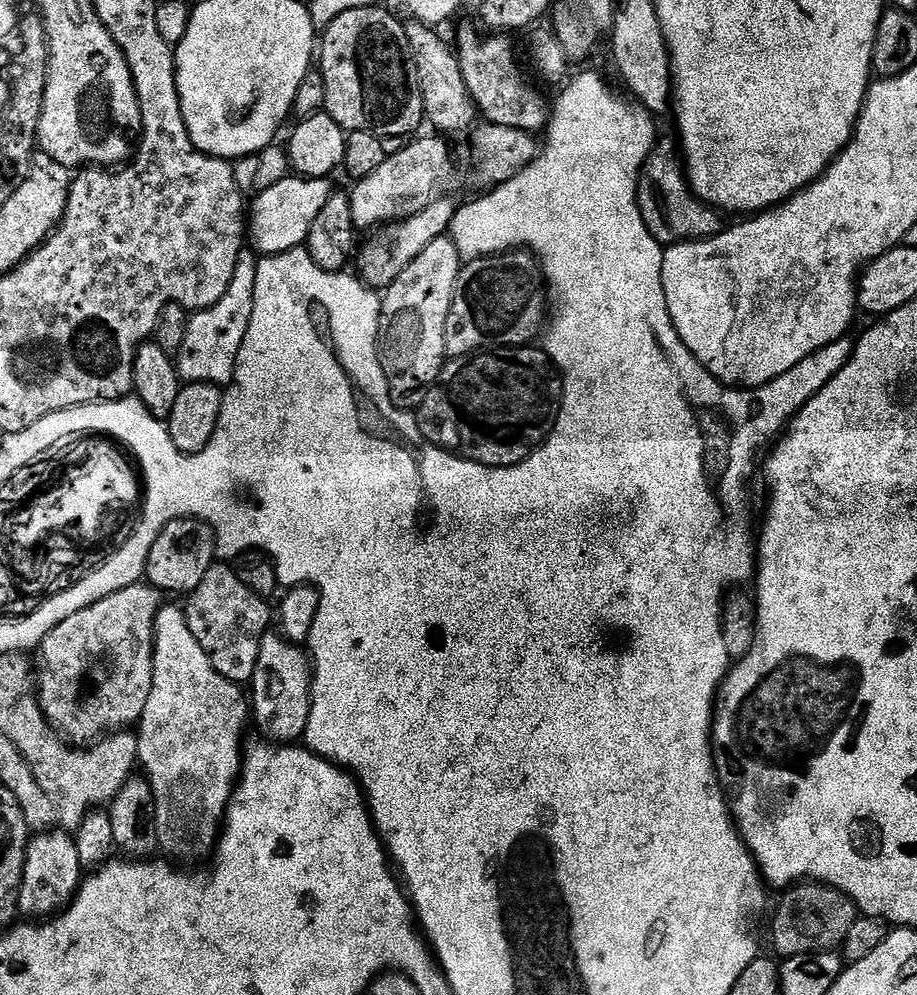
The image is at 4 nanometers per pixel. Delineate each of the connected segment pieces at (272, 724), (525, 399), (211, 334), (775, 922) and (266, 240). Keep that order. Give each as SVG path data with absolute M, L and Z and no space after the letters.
M269 634L262 638L262 646L258 650L258 666L254 666L254 674L250 681L250 716L260 727L260 732L267 741L281 746L291 745L304 735L310 722L310 706L312 705L312 662L303 647L292 644L279 634Z
M536 347L494 348L473 352L471 356L458 356L449 359L442 371L440 371L438 379L432 383L431 388L423 393L422 399L418 404L418 411L415 413L416 422L420 426L420 433L428 439L428 443L435 444L436 447L443 448L444 451L453 453L462 460L478 462L482 466L490 466L491 468L509 468L515 464L520 464L526 458L530 458L530 454L537 452L558 422L560 405L564 403L564 382L556 365L548 357L547 351L543 347Z
M255 251L241 252L238 266L234 270L234 278L230 282L230 290L226 290L226 294L214 306L199 309L189 319L182 350L174 358L181 381L217 386L232 383L238 350L242 350L242 338L246 338L250 314L254 314L254 278L258 278L257 259Z
M819 882L794 884L783 896L784 901L777 906L776 917L772 920L772 944L776 947L777 957L835 952L843 945L846 934L850 926L854 926L858 915L857 906L850 897L831 884Z
M295 174L278 182L278 186L270 186L255 193L256 201L250 204L250 244L261 257L277 256L301 247L310 234L310 226L314 226L314 218L322 211L322 206L334 191L327 179L310 180Z

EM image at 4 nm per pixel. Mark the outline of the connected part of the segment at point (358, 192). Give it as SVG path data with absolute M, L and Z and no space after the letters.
M436 134L431 135L424 136L421 140L413 139L408 142L413 144L408 144L397 152L395 149L388 155L386 162L382 162L382 166L374 170L374 174L366 174L366 178L351 185L350 211L354 214L357 229L376 228L387 220L399 221L410 217L447 193L444 191L456 180L452 152L444 141L447 139Z

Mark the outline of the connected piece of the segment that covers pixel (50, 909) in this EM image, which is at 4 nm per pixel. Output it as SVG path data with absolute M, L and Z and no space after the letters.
M40 830L29 839L22 882L19 915L40 922L64 911L80 888L82 869L76 837L68 830Z

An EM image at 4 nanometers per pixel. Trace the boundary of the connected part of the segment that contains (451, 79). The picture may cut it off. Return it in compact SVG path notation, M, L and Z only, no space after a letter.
M408 22L404 24L404 29L406 30L406 38L410 42L410 50L412 51L412 57L414 58L414 66L418 70L418 86L422 90L422 102L424 103L424 119L430 125L433 124L435 131L440 134L448 134L444 132L468 132L471 133L473 129L477 127L478 124L478 113L476 111L476 103L474 102L472 95L470 94L470 90L466 86L466 78L462 78L462 70L460 69L460 57L454 51L453 45L451 43L448 44L443 40L442 37L439 36L437 29L435 27L429 26L427 24L418 24L415 22Z

